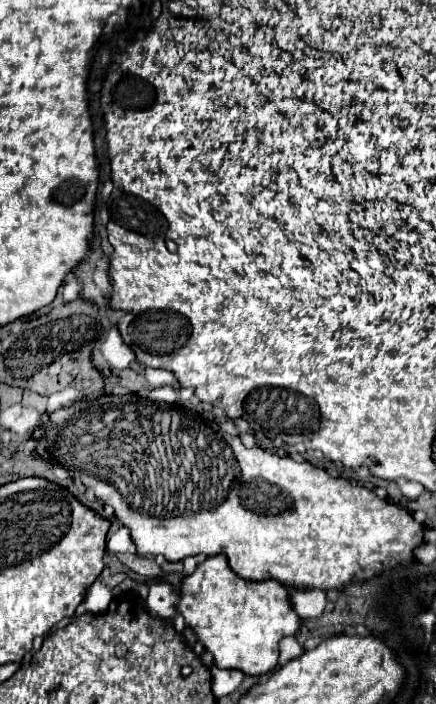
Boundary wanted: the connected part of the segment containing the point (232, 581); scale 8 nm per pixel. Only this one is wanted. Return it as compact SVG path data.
M224 554L206 558L192 574L182 578L176 610L182 614L186 626L192 628L196 642L212 654L214 666L240 670L246 676L270 672L278 662L280 638L296 634L300 626L284 584L244 580L230 570Z

